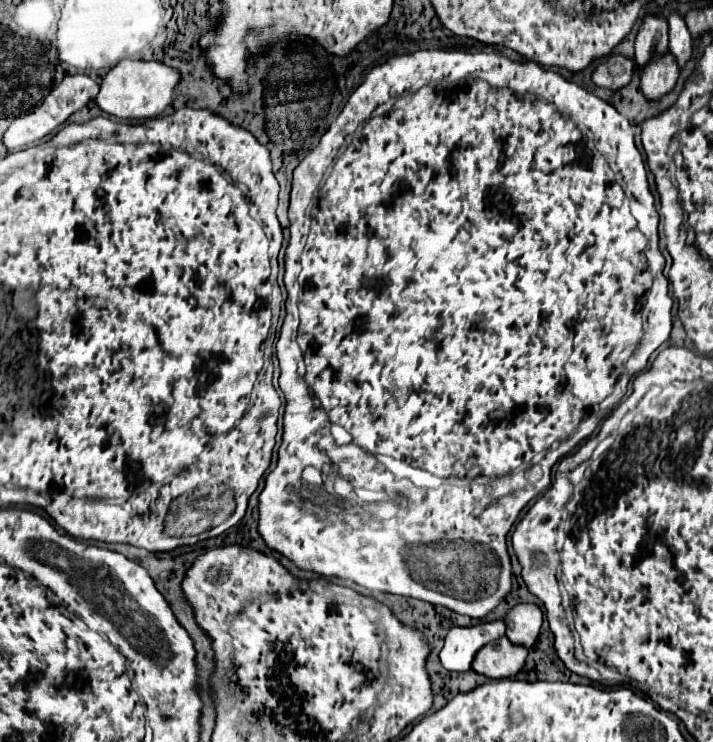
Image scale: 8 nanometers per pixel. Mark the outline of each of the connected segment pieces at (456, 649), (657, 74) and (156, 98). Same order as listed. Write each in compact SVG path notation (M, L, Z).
M485 622L473 628L455 626L449 630L445 638L445 646L441 650L441 664L451 672L467 672L471 670L471 662L475 654L489 642L505 636L505 622Z
M665 54L649 62L641 72L641 90L649 102L657 102L675 88L677 78L679 66L675 64L675 58L671 54Z
M121 60L111 68L101 84L99 94L93 98L95 104L111 116L117 118L155 118L159 116L173 100L173 90L179 82L179 72L161 64L161 62L143 62L143 60Z

